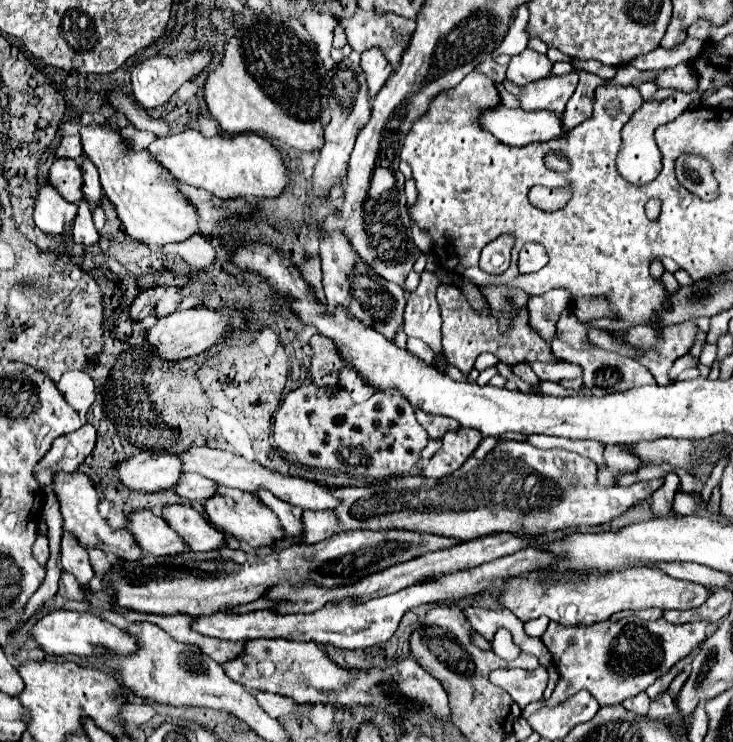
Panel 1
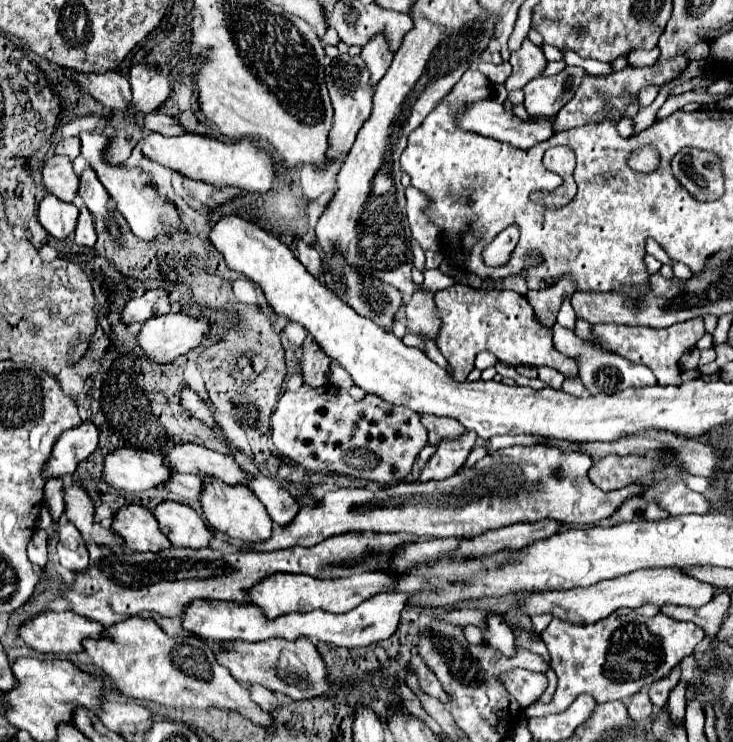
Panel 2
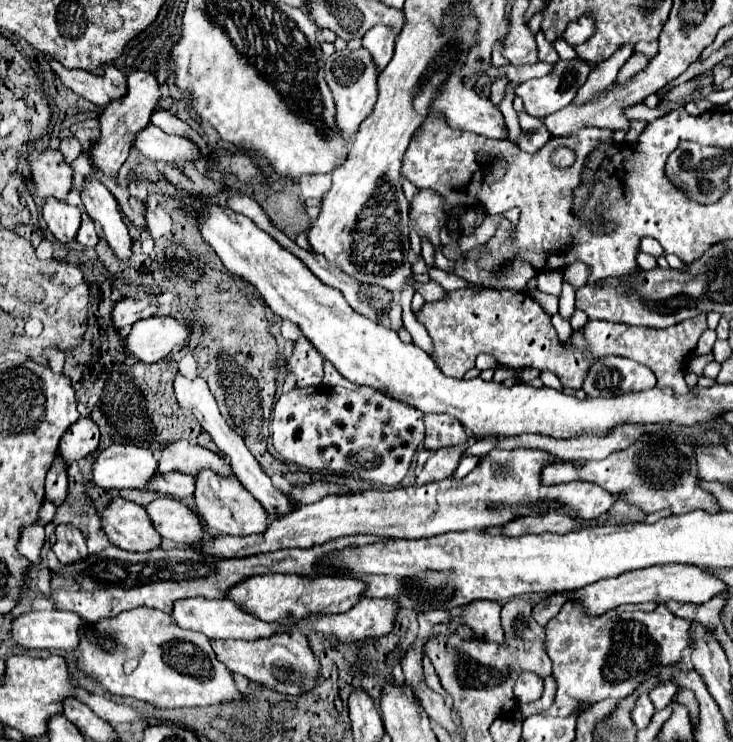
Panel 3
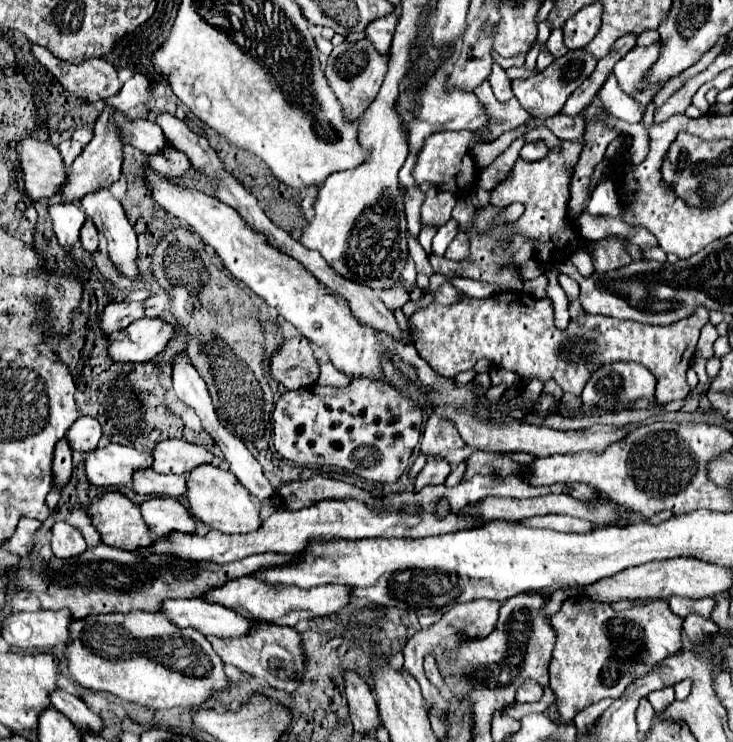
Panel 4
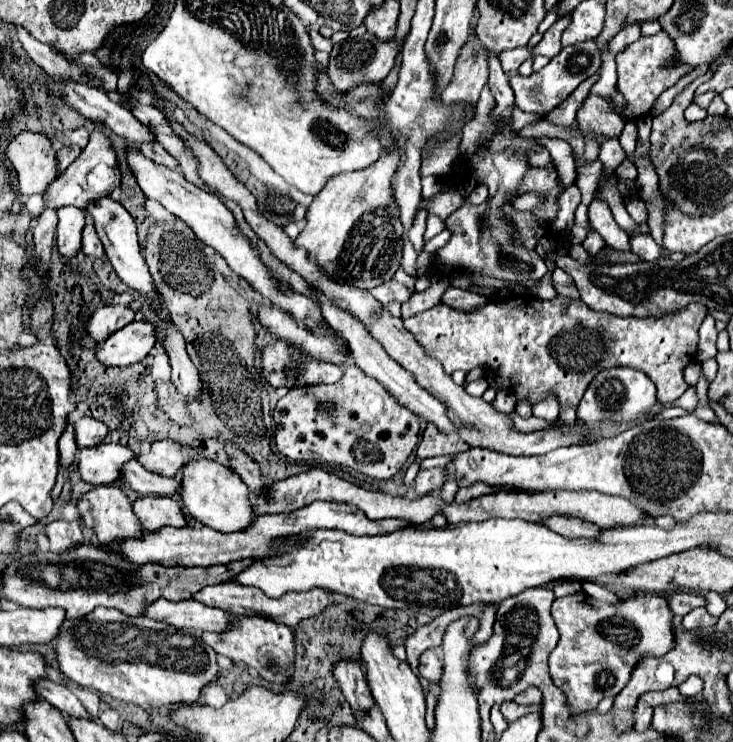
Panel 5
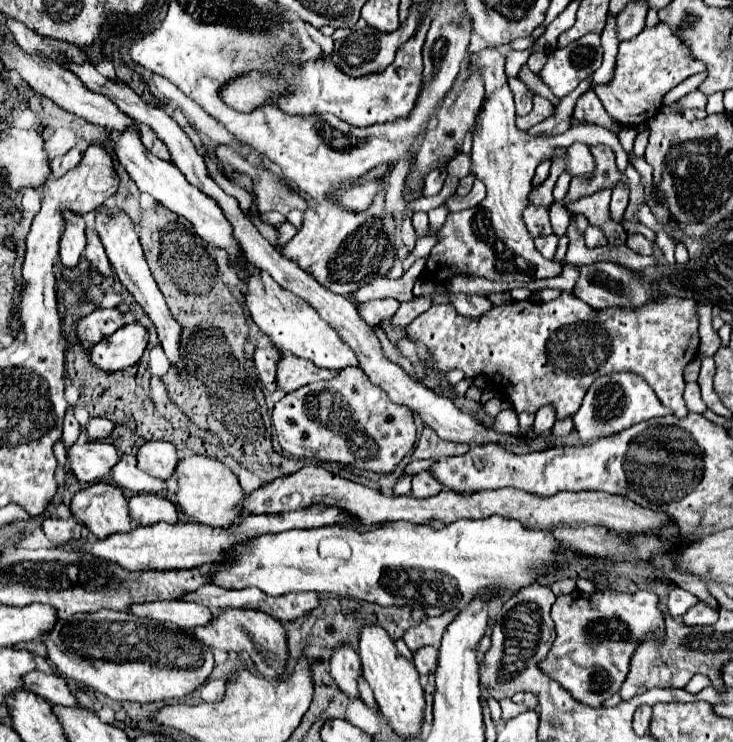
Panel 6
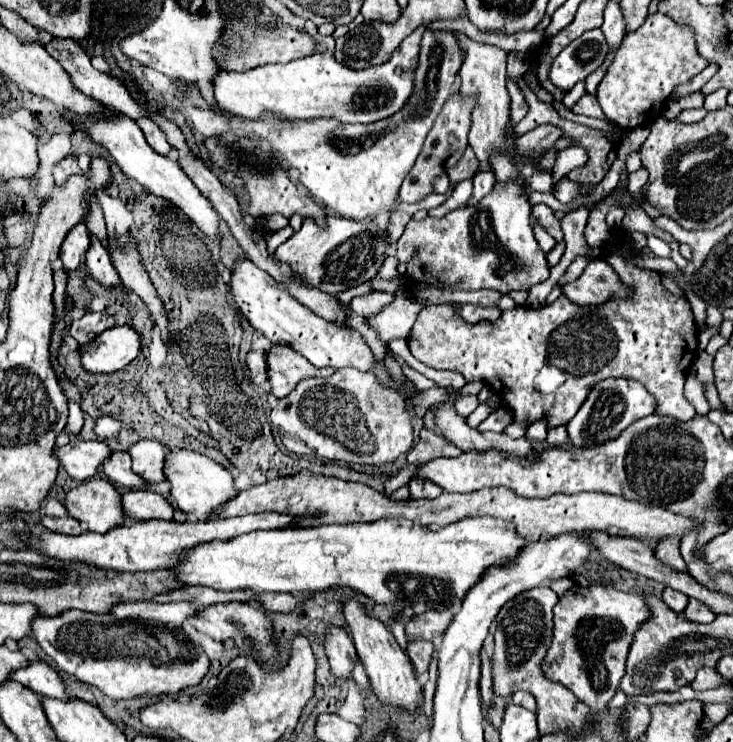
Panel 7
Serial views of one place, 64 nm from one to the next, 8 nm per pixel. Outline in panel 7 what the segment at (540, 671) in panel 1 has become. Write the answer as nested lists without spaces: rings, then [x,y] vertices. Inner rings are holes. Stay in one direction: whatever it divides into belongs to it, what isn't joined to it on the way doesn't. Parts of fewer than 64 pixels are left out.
[[[514,692],[512,694],[512,702],[522,706],[522,708],[526,708],[526,710],[530,710],[530,712],[536,712],[536,700],[528,692]]]

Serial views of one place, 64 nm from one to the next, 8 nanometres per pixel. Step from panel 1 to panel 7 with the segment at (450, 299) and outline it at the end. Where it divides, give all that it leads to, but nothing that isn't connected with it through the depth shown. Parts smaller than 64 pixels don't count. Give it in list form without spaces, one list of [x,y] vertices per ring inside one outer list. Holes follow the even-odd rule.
[[[610,246],[614,252],[606,254],[604,260],[608,260],[608,264],[612,264],[614,272],[618,274],[620,282],[628,288],[630,296],[628,298],[610,298],[606,300],[604,304],[598,304],[598,306],[578,306],[578,304],[568,304],[566,296],[560,296],[554,304],[550,306],[542,306],[542,308],[528,308],[528,306],[518,306],[514,310],[506,310],[502,312],[502,316],[490,324],[490,322],[484,322],[484,324],[468,324],[464,322],[460,316],[456,316],[452,312],[452,308],[444,308],[444,306],[436,306],[436,308],[424,308],[420,314],[418,314],[418,320],[410,332],[410,352],[414,354],[414,358],[418,358],[420,362],[424,362],[426,366],[430,368],[436,368],[436,370],[456,370],[460,372],[466,382],[484,382],[488,388],[496,388],[502,396],[502,400],[512,408],[514,412],[514,422],[520,424],[520,422],[526,422],[526,424],[532,424],[536,420],[546,420],[548,424],[548,430],[550,428],[556,428],[556,426],[564,426],[568,424],[568,420],[572,420],[572,416],[578,412],[578,408],[584,404],[584,400],[588,398],[588,392],[600,382],[600,380],[606,380],[606,378],[632,378],[632,380],[638,380],[640,384],[644,384],[644,388],[656,398],[656,414],[662,414],[662,416],[672,416],[676,420],[692,420],[696,416],[696,410],[694,406],[686,400],[684,396],[684,378],[686,378],[686,370],[690,368],[692,360],[694,360],[694,354],[696,354],[696,346],[698,346],[698,340],[696,340],[696,324],[694,324],[694,316],[692,316],[692,310],[690,310],[690,304],[686,300],[680,300],[676,298],[672,292],[668,292],[662,284],[660,284],[660,276],[658,272],[654,270],[648,270],[648,268],[642,268],[642,266],[636,266],[632,262],[630,256],[624,256],[622,250],[626,246]]]

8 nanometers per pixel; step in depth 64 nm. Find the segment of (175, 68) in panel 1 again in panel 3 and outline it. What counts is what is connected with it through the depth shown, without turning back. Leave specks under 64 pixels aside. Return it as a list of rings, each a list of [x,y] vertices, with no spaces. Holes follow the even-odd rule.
[[[136,70],[128,76],[126,94],[122,98],[110,100],[100,114],[100,138],[88,150],[88,160],[96,170],[100,170],[104,176],[110,176],[110,178],[118,176],[120,166],[128,158],[136,132],[142,130],[150,122],[150,114],[158,100],[160,100],[160,84],[156,82],[152,74]]]

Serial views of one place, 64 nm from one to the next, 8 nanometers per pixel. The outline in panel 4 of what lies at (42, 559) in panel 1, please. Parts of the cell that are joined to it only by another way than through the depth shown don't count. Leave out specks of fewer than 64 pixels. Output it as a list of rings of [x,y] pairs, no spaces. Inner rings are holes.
[[[22,516],[14,534],[10,536],[8,542],[4,542],[4,552],[8,554],[18,554],[24,556],[30,552],[30,548],[34,546],[34,532],[40,528],[40,522],[28,516]]]

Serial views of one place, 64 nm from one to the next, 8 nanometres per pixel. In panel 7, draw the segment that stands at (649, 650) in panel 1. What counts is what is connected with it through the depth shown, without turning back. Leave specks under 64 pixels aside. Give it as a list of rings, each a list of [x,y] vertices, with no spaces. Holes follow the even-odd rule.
[[[574,584],[554,606],[554,638],[542,664],[546,678],[572,690],[592,712],[606,712],[624,676],[632,632],[646,618],[648,608],[640,594],[624,594],[602,584]]]

